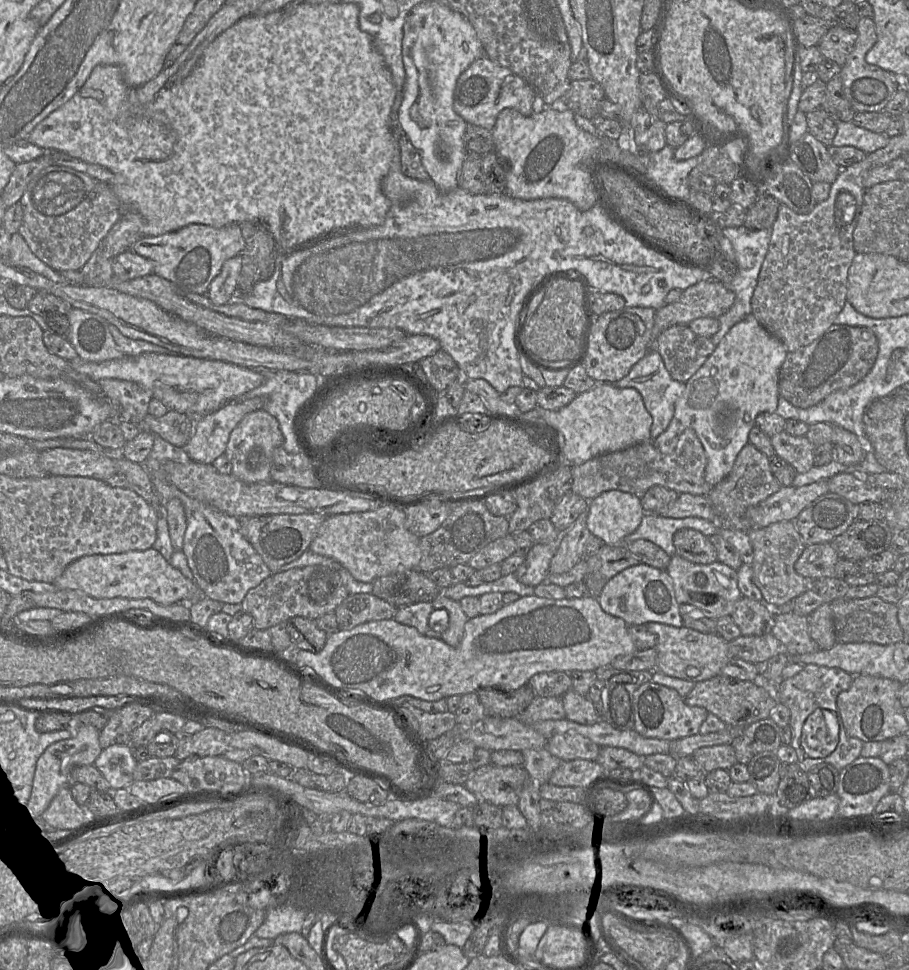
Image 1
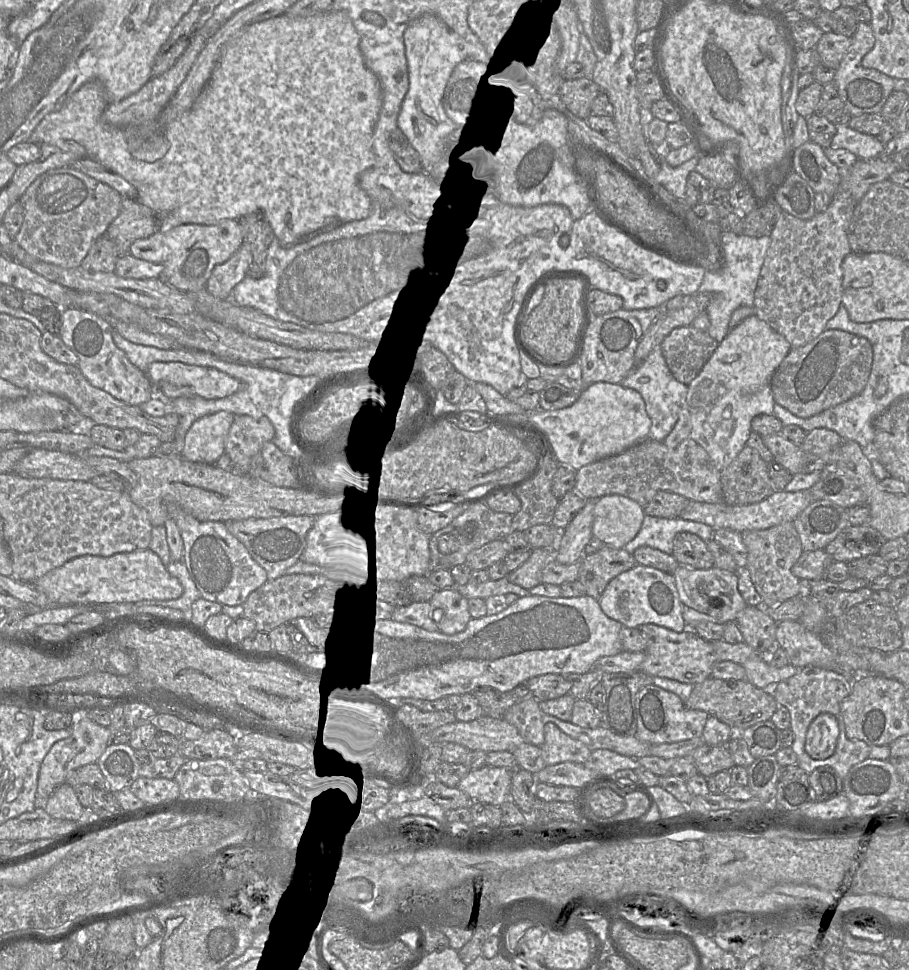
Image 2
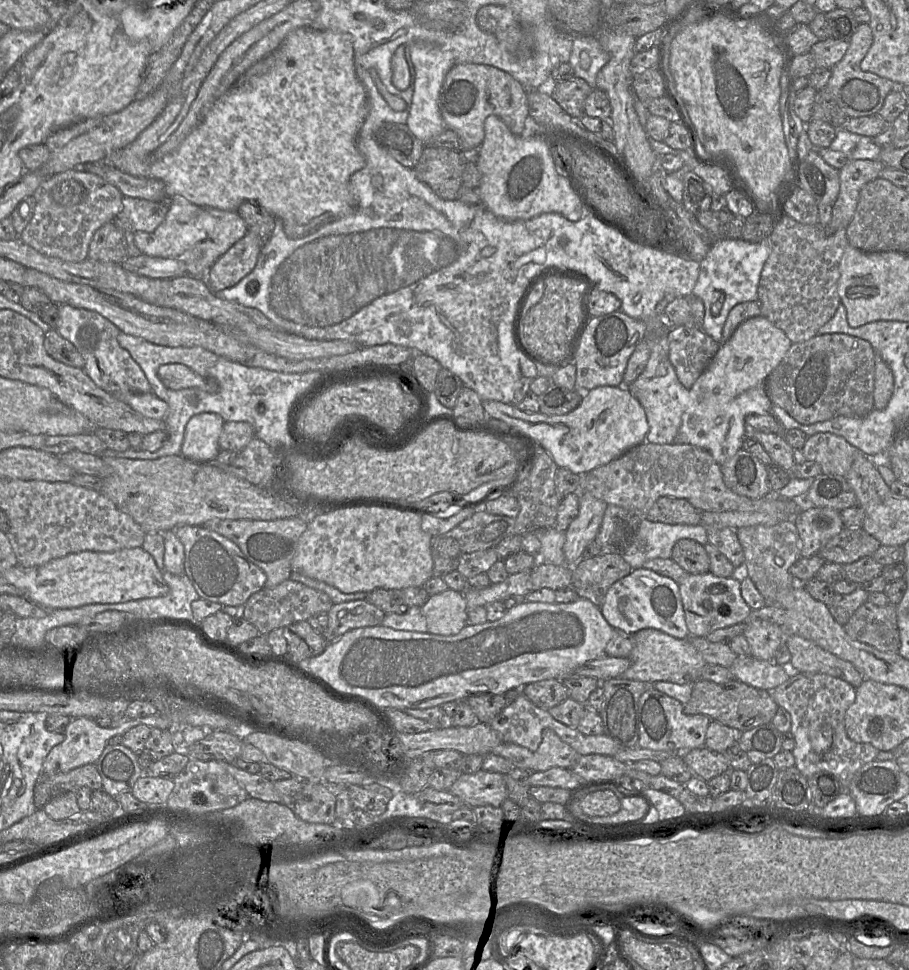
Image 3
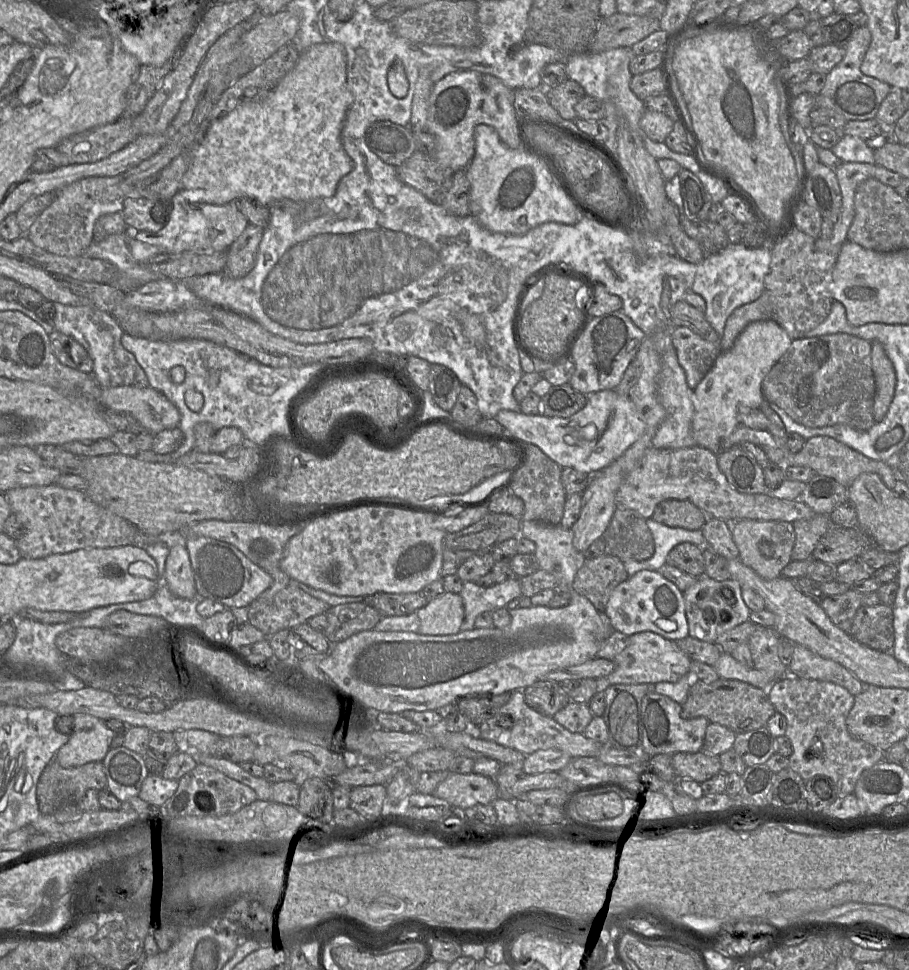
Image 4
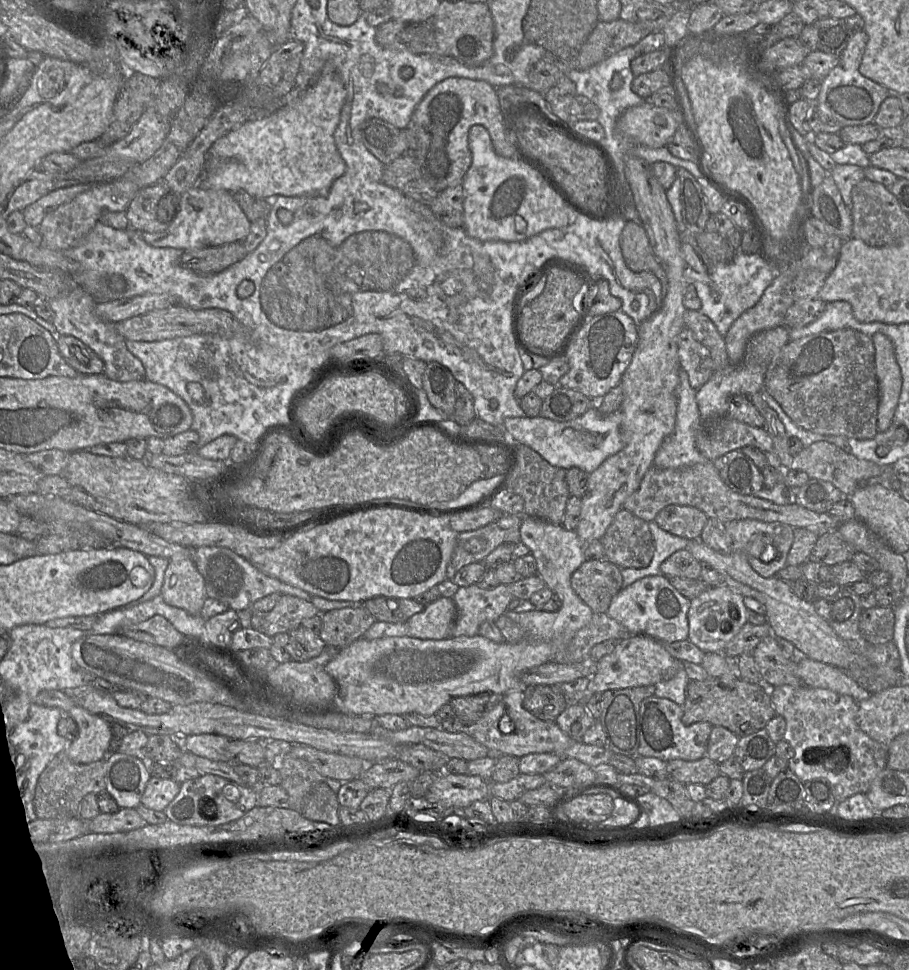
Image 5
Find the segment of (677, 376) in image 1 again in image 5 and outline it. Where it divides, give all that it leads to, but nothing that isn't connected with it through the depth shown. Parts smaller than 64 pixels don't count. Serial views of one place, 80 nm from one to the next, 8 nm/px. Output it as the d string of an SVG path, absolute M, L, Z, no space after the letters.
M687 327L678 335L678 357L695 390L700 389L715 372L710 351L695 339L693 332Z

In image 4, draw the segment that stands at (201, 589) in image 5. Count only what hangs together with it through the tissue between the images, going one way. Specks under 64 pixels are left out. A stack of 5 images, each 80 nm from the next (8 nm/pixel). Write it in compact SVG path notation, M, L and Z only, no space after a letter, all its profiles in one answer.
M171 540L164 576L173 595L184 599L198 597L194 573L183 541Z

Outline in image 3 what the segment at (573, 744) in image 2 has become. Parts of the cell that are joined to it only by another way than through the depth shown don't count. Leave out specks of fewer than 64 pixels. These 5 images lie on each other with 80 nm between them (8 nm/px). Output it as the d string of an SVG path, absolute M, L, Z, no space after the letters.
M551 729L543 730L542 741L533 753L531 772L546 771L554 767L571 769L579 756L585 756L579 755Z

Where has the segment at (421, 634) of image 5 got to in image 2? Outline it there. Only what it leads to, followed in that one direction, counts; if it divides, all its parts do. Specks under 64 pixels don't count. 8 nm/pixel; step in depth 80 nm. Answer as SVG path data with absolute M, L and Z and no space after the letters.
M454 587L437 590L429 603L436 609L443 610L443 617L437 623L438 631L446 635L454 635L463 631L471 619L468 599Z

